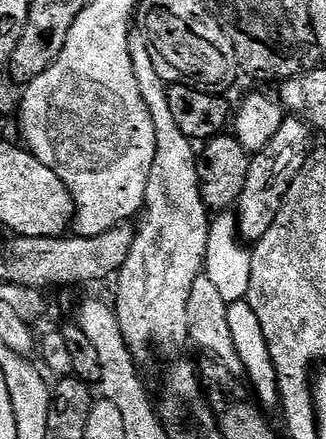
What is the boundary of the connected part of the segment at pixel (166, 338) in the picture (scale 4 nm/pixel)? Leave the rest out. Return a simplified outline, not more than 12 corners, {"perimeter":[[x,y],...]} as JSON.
{"perimeter":[[139,34],[131,64],[155,132],[130,258],[122,338],[189,343],[210,210],[193,141]]}

